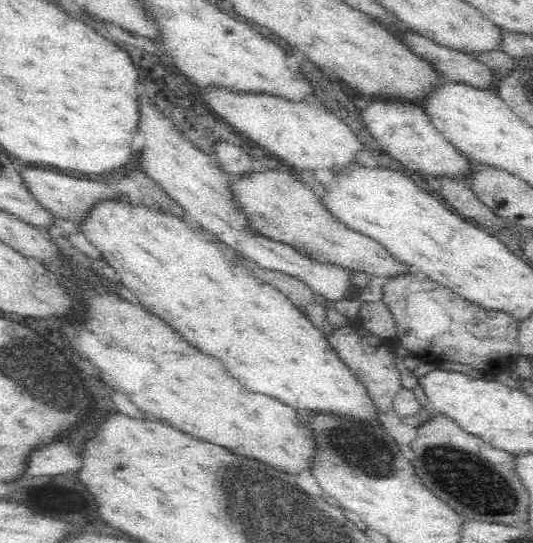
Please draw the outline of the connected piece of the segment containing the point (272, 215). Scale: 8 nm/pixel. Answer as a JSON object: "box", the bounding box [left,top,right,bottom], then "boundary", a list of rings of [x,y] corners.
{"box":[234,169,417,281],"boundary":[[[270,169],[251,174],[234,183],[237,199],[249,212],[251,227],[266,236],[296,245],[316,259],[358,268],[368,276],[381,278],[383,281],[417,274],[414,266],[396,259],[380,242],[342,222],[327,207],[320,190],[300,182],[299,178],[294,177],[294,172]]]}

